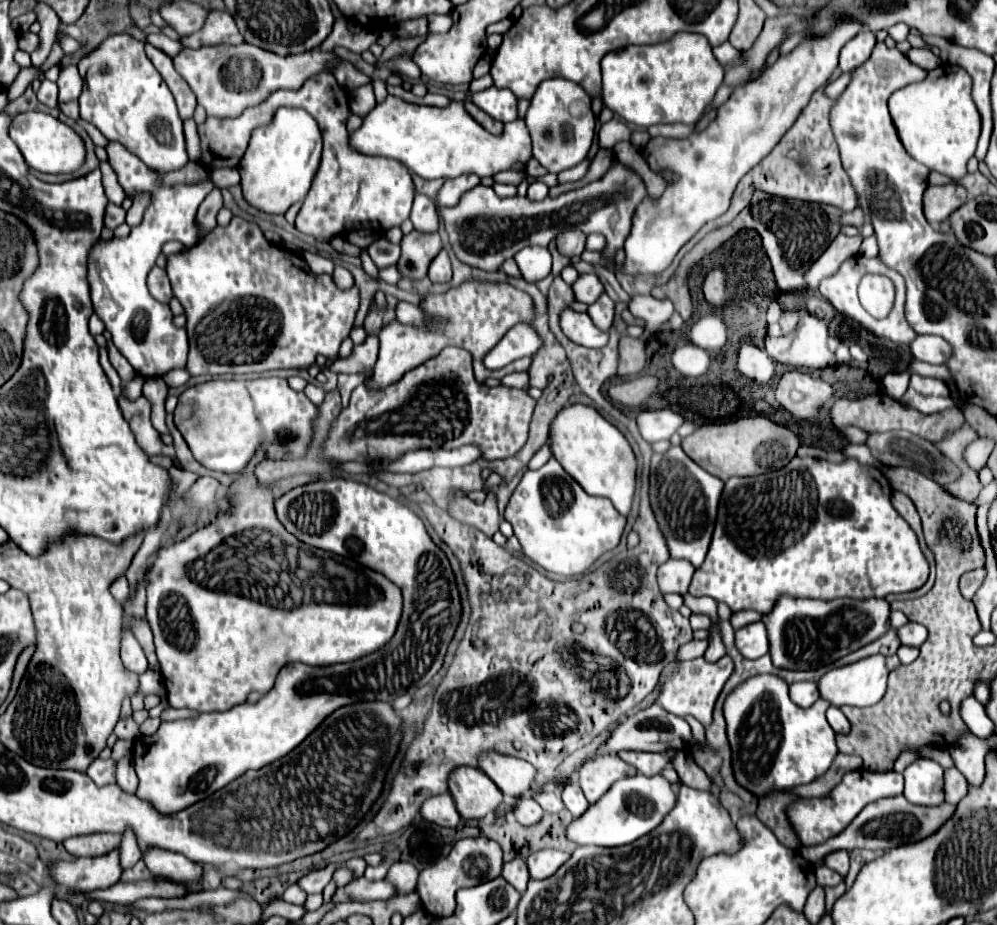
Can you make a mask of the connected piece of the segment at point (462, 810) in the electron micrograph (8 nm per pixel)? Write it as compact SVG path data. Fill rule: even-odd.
M456 767L448 777L450 795L462 819L482 819L502 803L502 791L478 767Z

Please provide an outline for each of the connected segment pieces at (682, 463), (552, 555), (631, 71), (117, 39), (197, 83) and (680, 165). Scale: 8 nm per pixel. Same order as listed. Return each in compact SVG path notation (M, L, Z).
M670 447L664 455L652 455L650 461L650 507L666 539L672 559L688 559L694 567L704 563L710 547L718 503L724 481L696 465L682 447Z
M550 459L536 471L528 469L524 473L504 517L514 527L524 555L544 571L564 577L582 575L600 555L614 549L626 525L624 515L608 499L590 497L556 459Z
M676 33L672 39L654 45L628 45L622 51L612 51L602 59L602 99L624 121L638 127L650 127L656 123L696 123L706 105L712 101L716 89L724 79L724 69L712 55L712 47L706 37L698 33Z
M128 33L110 35L90 55L92 66L84 68L84 87L78 99L80 119L92 123L108 141L124 145L152 171L182 169L188 163L182 119L178 119L170 89L146 57L144 43Z
M250 43L242 45L212 45L200 49L182 49L174 59L176 71L186 79L190 89L194 91L198 105L206 109L210 117L234 117L232 107L236 107L236 93L246 89L246 107L262 103L270 93L278 89L300 89L306 79L326 73L340 63L340 57L334 51L312 49L300 55L280 57L272 51L254 47Z
M846 19L834 25L826 35L812 35L807 37L788 55L780 55L780 59L756 81L748 83L746 87L738 87L730 99L718 107L716 119L710 121L710 125L700 131L692 133L686 139L666 139L666 137L654 137L648 141L648 145L642 149L648 165L652 171L658 169L670 169L680 175L680 181L672 187L668 187L660 201L652 201L646 197L642 205L638 207L632 223L632 233L624 243L625 261L616 268L616 273L630 275L646 275L646 273L660 273L664 271L674 255L680 251L680 247L710 219L722 215L732 199L732 193L738 185L738 181L758 163L762 161L772 147L782 139L782 135L788 131L788 127L794 125L794 119L800 115L800 111L810 101L812 93L820 87L824 87L832 75L832 71L838 67L838 53L852 37L856 37L864 25L856 19Z

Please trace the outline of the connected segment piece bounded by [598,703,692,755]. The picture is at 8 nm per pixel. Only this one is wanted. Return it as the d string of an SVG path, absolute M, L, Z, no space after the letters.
M658 703L638 711L636 715L628 717L624 723L620 723L610 739L606 741L606 745L598 751L598 755L602 753L618 753L622 749L632 749L632 751L658 751L658 753L664 753L668 749L686 749L692 741L692 731L690 731L690 725L686 723L684 717L678 717L678 715L672 715L668 711L664 711Z

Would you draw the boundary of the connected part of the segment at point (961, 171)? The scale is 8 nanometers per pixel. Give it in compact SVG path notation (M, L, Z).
M940 63L928 71L924 81L898 89L888 100L889 113L906 151L926 163L928 169L952 177L952 181L966 175L966 163L974 155L980 135L980 113L970 91L972 79L962 67Z

